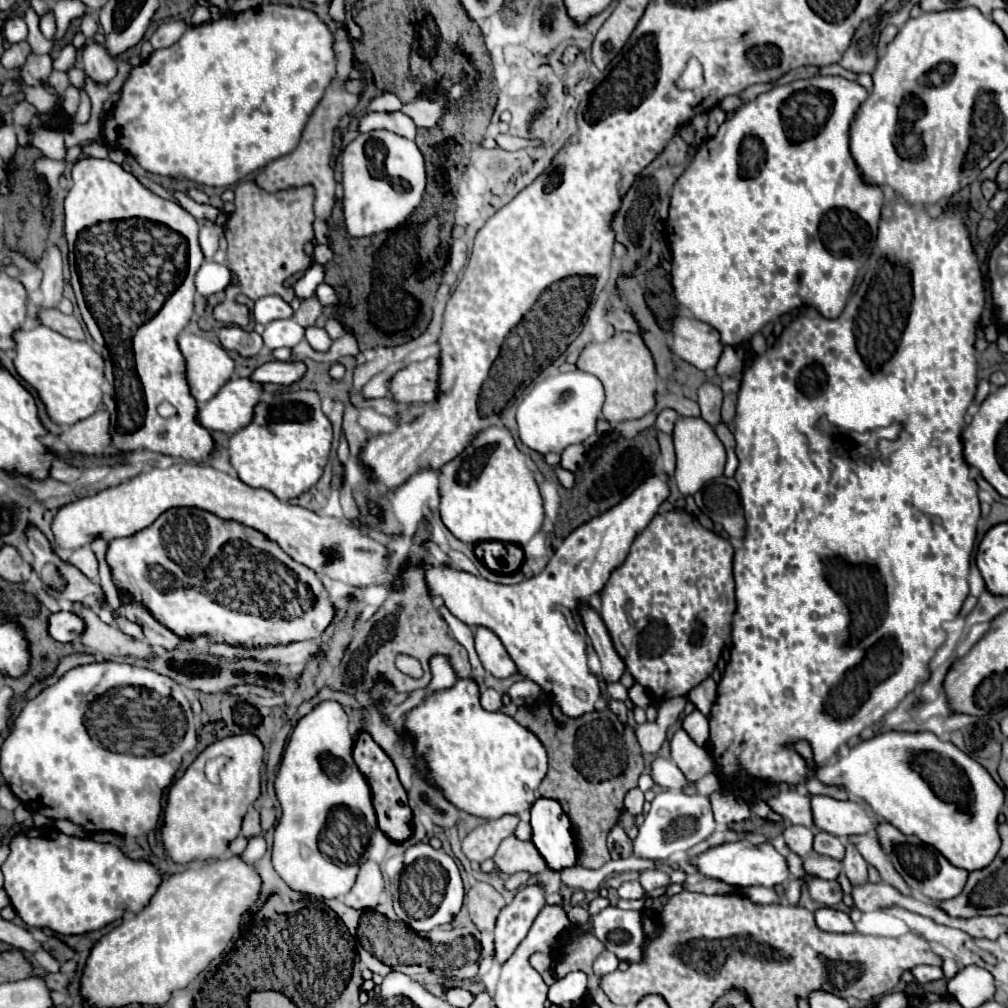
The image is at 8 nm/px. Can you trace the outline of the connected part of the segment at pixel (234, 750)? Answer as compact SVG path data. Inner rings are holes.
M252 734L230 736L210 744L170 786L164 808L162 846L174 864L218 860L228 852L230 840L240 834L242 818L252 802L260 796L260 766L264 748ZM226 756L228 762L222 768L222 782L212 784L204 774L204 764L210 758Z

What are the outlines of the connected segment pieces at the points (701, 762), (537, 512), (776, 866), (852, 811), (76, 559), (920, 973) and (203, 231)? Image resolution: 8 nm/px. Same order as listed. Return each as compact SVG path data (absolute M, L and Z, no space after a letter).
M678 730L670 740L670 758L680 768L680 772L686 776L686 780L696 782L702 776L714 772L710 756L706 756L706 750L698 746L684 730Z
M492 426L478 432L460 456L440 468L438 494L444 526L466 544L498 540L524 546L540 530L544 520L538 484L526 466L524 454L516 450L504 426Z
M744 838L738 842L724 842L720 846L712 846L692 858L696 870L708 878L722 880L732 886L748 888L748 886L778 886L788 880L788 866L782 854L778 854L772 844L764 838Z
M812 796L812 814L818 830L838 838L846 838L850 834L868 834L880 824L864 802L836 800L830 796Z
M82 546L78 550L74 550L68 558L68 564L76 566L84 576L88 576L90 580L98 580L98 560L94 556L94 552L90 550L90 546Z
M918 966L912 970L912 974L920 984L928 984L928 982L942 978L942 968L940 966Z
M202 226L200 228L200 248L202 248L202 252L204 252L204 256L208 260L218 250L218 238L220 236L222 236L222 228L220 226Z

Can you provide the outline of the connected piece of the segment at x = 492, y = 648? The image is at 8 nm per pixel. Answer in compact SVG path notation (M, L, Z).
M488 628L476 630L476 652L482 660L484 670L490 672L492 676L508 678L516 672L516 664L508 656L506 648L498 640L498 636L494 636L494 632L490 632Z

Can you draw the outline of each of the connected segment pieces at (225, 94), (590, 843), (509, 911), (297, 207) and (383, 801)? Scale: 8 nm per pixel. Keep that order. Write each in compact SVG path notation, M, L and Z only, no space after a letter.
M262 4L262 6L250 8L250 10L238 12L238 14L230 12L230 14L224 14L220 20L204 22L200 26L190 26L178 42L174 42L168 48L154 50L150 54L150 58L146 58L142 64L134 66L130 70L130 76L122 84L120 98L112 106L114 110L104 116L102 138L108 146L114 146L114 148L122 150L124 154L134 156L136 162L150 174L158 174L158 176L166 176L166 178L186 178L186 180L190 180L194 184L202 184L202 186L228 188L228 186L236 184L238 180L242 180L244 176L248 176L250 172L266 166L270 160L282 158L296 148L306 120L310 118L314 106L320 102L320 98L324 94L324 88L332 82L334 76L336 76L336 60L334 60L334 52L332 52L332 34L328 32L326 24L318 20L318 16L314 12L304 10L304 8L288 8L288 6L280 6L280 4Z
M552 700L534 706L520 706L514 720L534 732L548 752L550 766L538 788L540 796L570 796L570 822L580 840L580 866L588 870L604 866L610 860L606 836L624 810L622 802L626 792L638 786L638 776L644 772L642 750L636 742L634 730L620 724L616 714L608 708L570 718L564 716Z
M528 886L518 890L514 900L500 912L494 928L494 956L498 964L504 964L514 954L544 904L542 888Z
M248 180L238 184L234 194L236 210L230 214L224 226L224 236L228 240L228 268L236 276L236 282L226 288L226 298L244 294L258 300L262 296L276 294L284 302L292 302L294 290L286 290L284 280L312 264L312 258L304 254L302 246L314 238L314 188L302 186L270 194L254 180Z
M360 732L356 744L354 744L354 760L360 768L360 772L366 776L370 788L372 788L372 802L374 802L374 810L378 816L378 826L384 832L384 836L396 844L406 842L412 832L414 832L414 824L412 824L412 810L408 806L408 796L404 786L398 780L396 768L392 764L392 760L388 758L388 754L372 740L372 736L368 732Z

